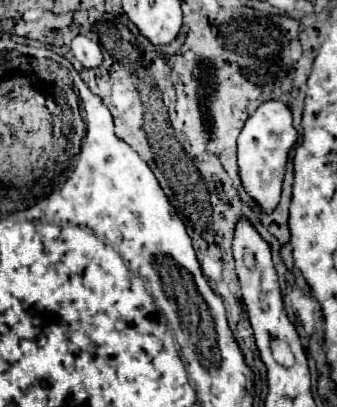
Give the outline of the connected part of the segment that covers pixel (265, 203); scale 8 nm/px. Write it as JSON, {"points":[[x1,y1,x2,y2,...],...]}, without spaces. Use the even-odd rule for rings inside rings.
{"points":[[277,100,263,102,255,114,251,114,239,134,237,146,239,146,239,176,243,182,243,188,251,198,257,200,257,204,271,212,281,196,281,184,287,168,289,150,297,142,297,130,293,128,293,116,289,106]]}

